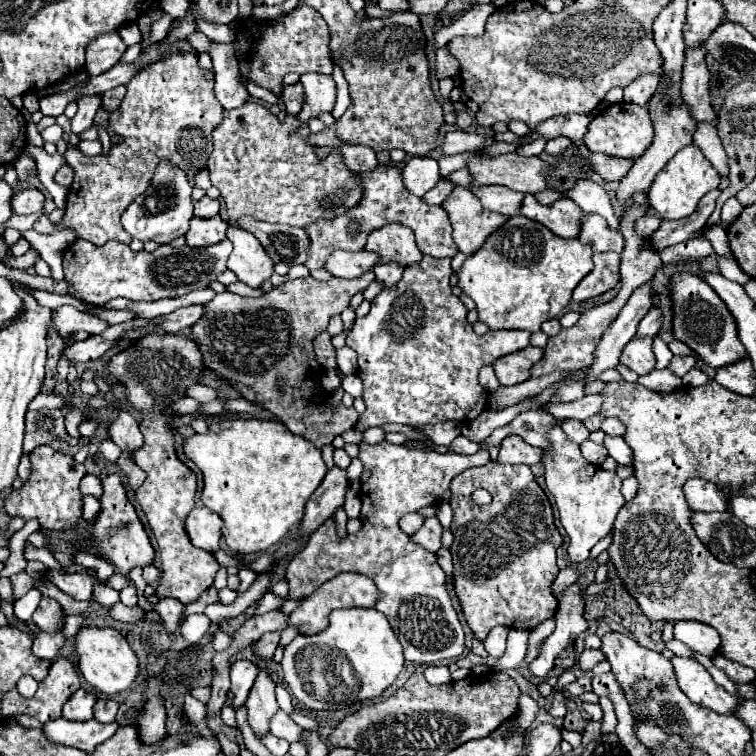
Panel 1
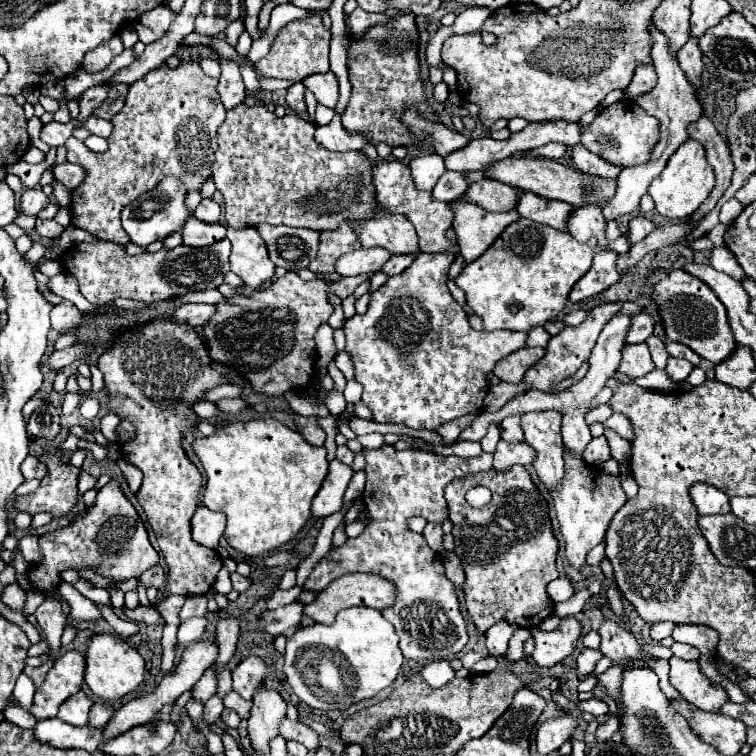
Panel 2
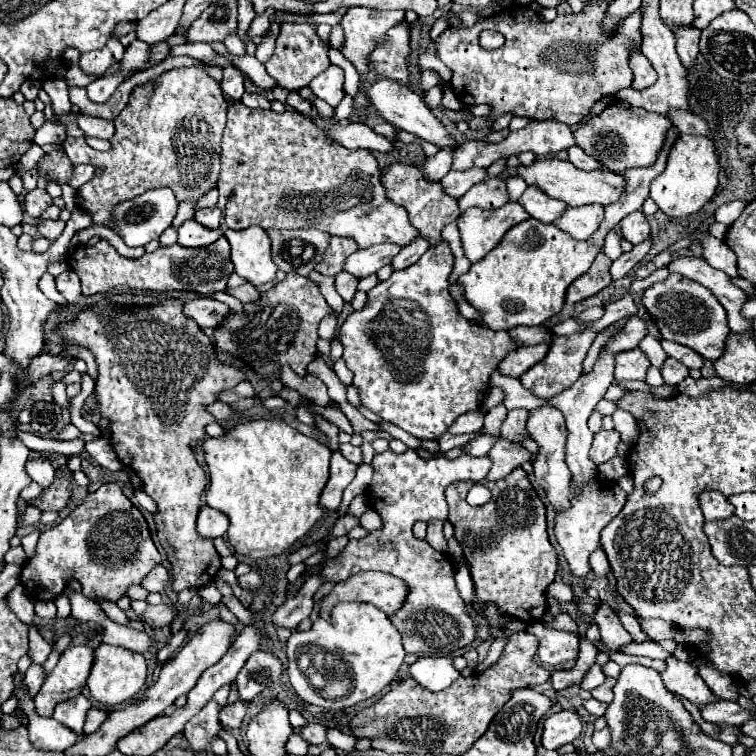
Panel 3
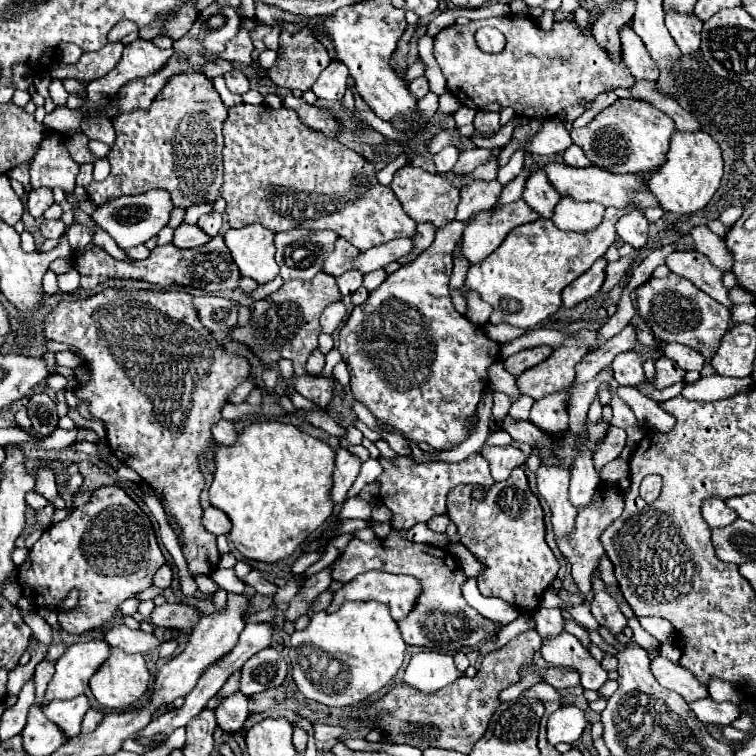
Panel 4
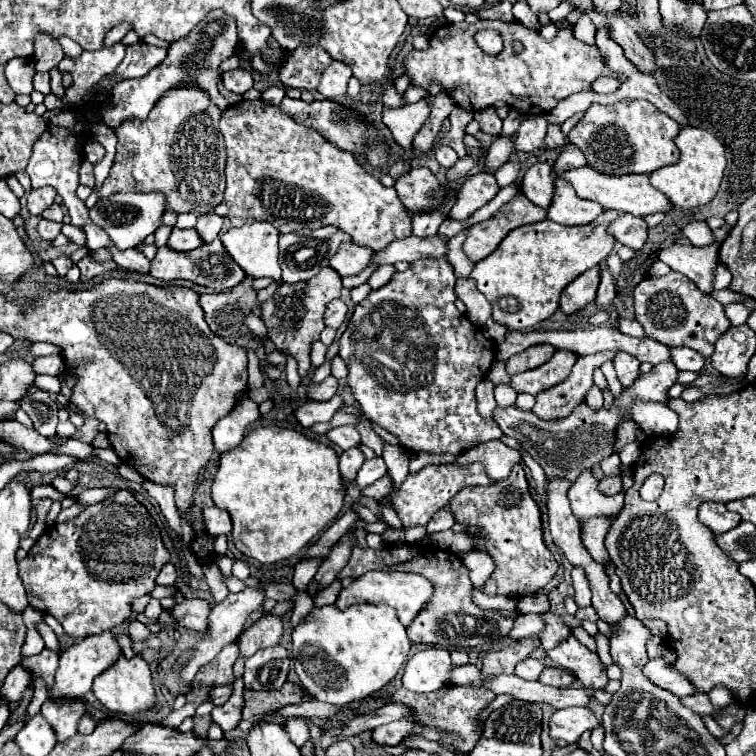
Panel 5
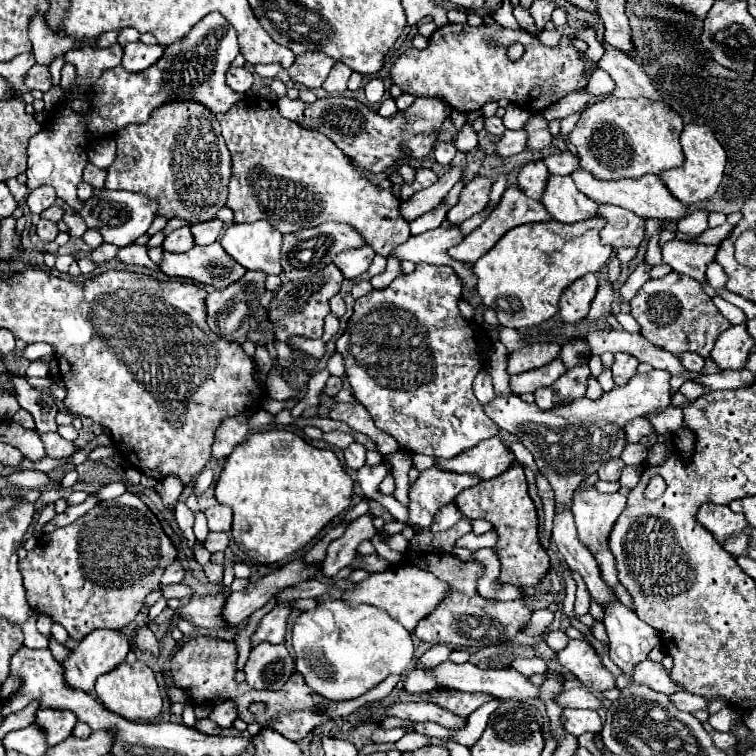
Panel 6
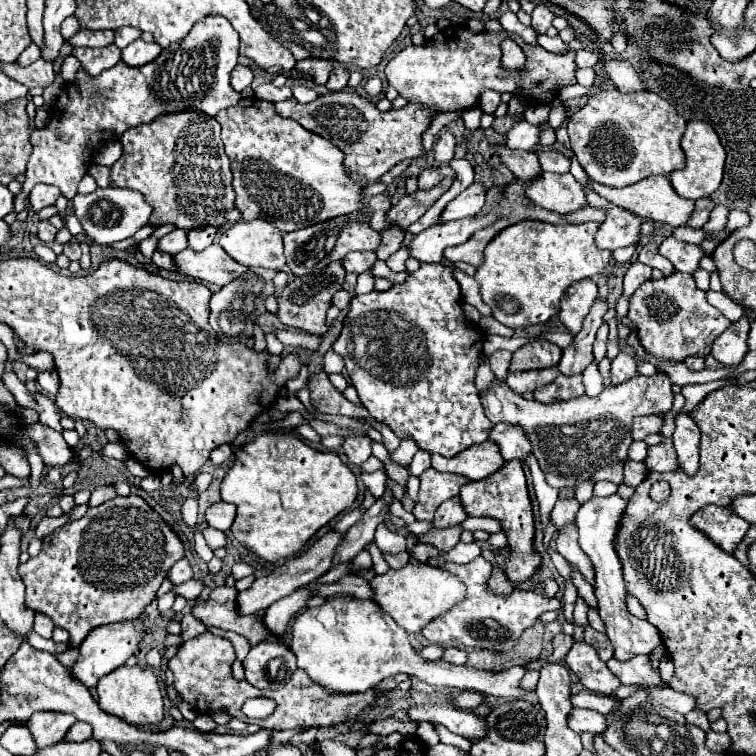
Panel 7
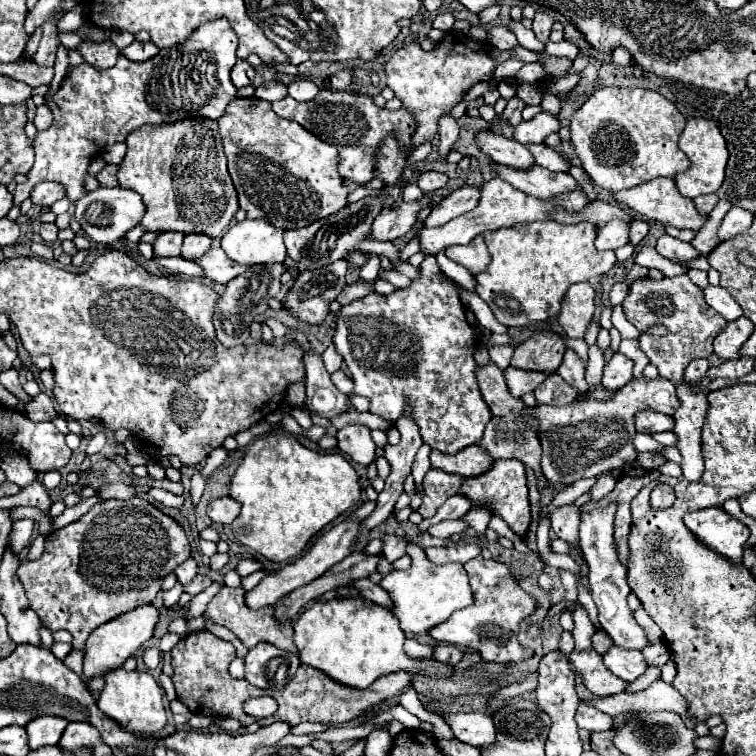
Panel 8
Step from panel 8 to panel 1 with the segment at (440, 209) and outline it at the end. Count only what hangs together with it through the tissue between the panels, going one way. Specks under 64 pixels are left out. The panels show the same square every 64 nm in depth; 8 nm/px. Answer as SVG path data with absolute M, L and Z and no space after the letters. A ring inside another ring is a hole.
M482 186L482 188L472 188L474 196L482 202L482 206L490 212L498 212L502 216L516 216L520 212L520 204L524 194L522 192L512 192L506 186Z

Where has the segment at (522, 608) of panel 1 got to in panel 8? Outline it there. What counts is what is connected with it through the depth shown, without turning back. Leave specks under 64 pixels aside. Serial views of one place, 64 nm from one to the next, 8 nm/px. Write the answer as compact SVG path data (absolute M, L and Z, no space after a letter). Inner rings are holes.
M496 460L492 468L484 476L466 478L462 484L462 494L476 504L492 504L492 514L500 516L514 534L524 538L530 526L530 502L528 502L528 488L526 488L526 474L524 464L520 460Z

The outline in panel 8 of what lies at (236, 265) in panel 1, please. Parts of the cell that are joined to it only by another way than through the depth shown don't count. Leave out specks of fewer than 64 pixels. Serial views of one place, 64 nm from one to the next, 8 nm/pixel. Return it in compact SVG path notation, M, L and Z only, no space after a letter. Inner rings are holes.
M246 218L244 222L234 224L220 240L224 252L228 254L228 258L232 258L238 264L284 264L286 262L286 246L284 246L284 230L276 228L272 224L268 224L266 220L250 220Z

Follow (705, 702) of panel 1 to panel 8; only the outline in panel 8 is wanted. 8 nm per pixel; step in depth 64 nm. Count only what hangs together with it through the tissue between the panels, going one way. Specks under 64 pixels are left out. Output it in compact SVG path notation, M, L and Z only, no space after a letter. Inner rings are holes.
M612 646L608 654L604 654L604 664L606 668L622 678L624 682L634 682L640 678L648 664L644 664L644 656L638 650L622 650L618 646Z

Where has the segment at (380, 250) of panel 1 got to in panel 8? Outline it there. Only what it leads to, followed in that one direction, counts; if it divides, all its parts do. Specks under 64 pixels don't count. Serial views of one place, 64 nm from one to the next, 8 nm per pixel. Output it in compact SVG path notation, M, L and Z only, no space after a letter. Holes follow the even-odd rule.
M236 98L228 104L224 116L218 120L224 152L228 158L228 170L238 192L238 204L248 218L262 218L278 228L304 228L316 220L336 214L338 208L348 206L346 182L338 176L338 152L336 146L318 140L308 134L298 122L280 118L274 114L268 102L258 98Z

